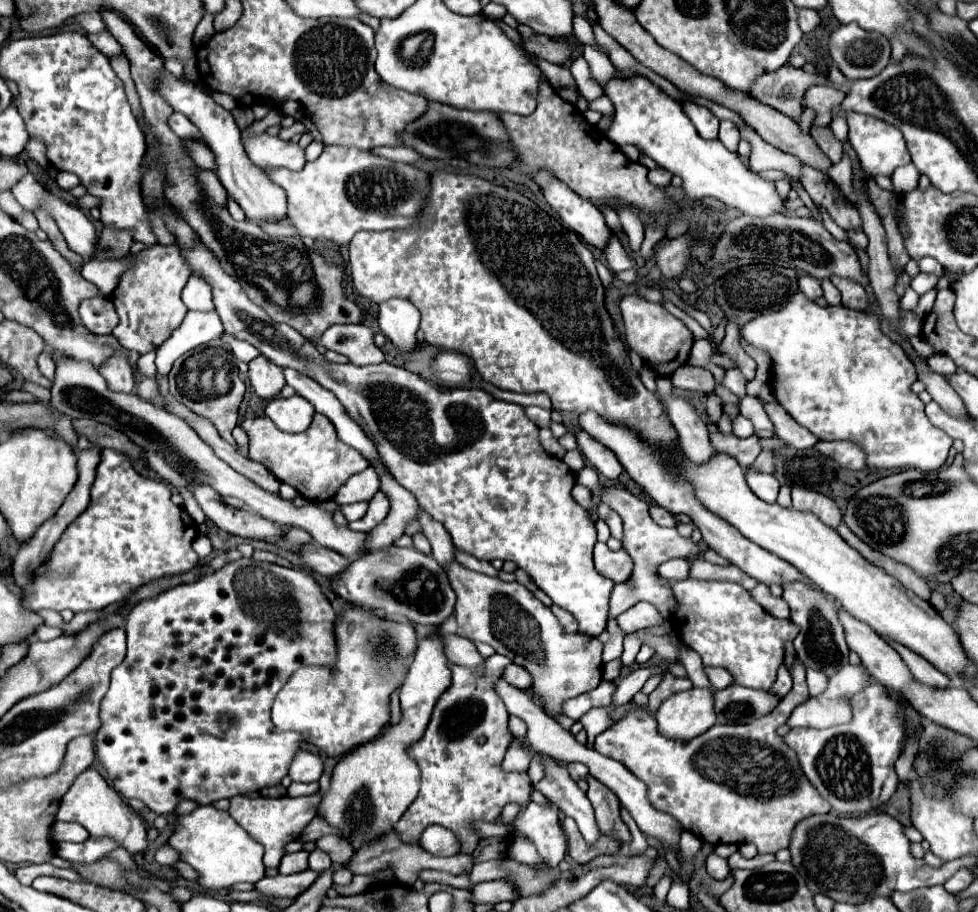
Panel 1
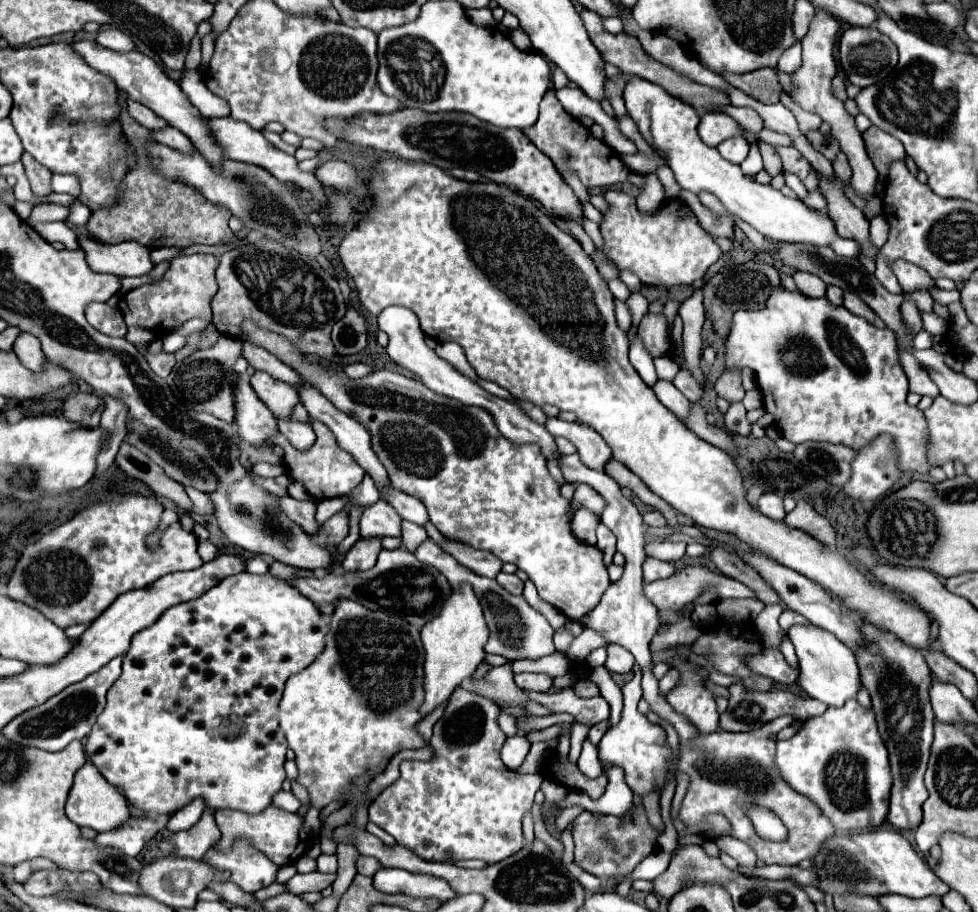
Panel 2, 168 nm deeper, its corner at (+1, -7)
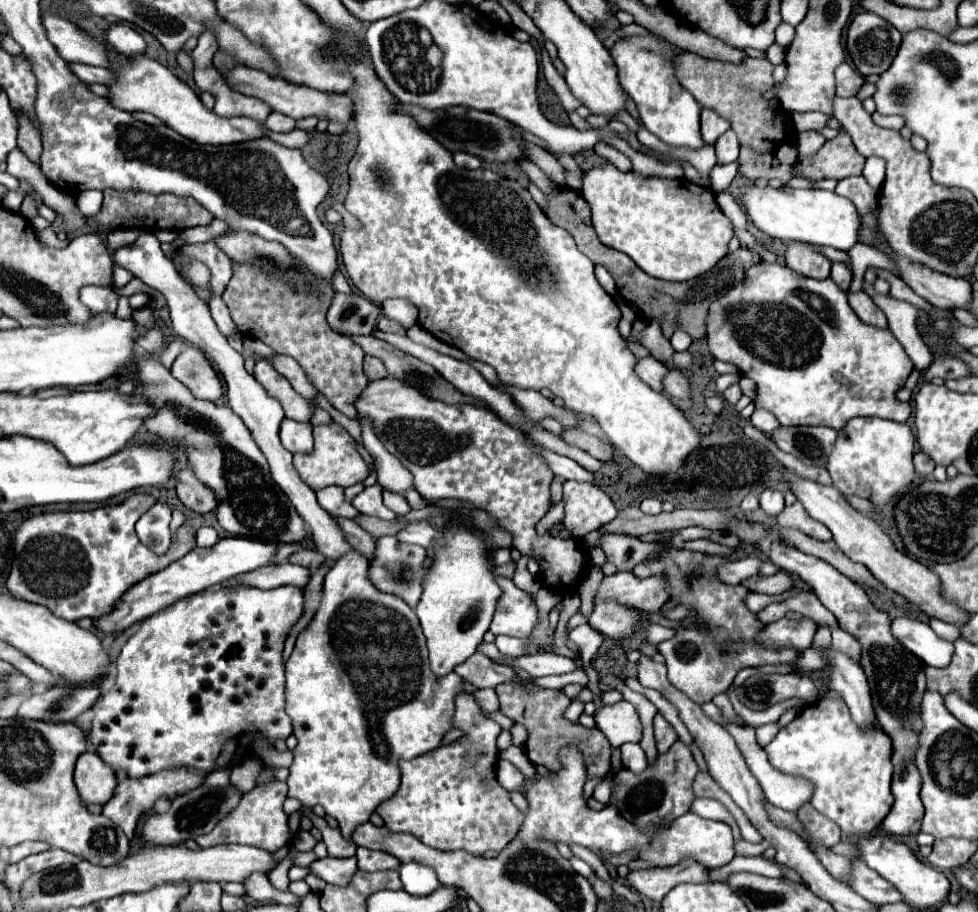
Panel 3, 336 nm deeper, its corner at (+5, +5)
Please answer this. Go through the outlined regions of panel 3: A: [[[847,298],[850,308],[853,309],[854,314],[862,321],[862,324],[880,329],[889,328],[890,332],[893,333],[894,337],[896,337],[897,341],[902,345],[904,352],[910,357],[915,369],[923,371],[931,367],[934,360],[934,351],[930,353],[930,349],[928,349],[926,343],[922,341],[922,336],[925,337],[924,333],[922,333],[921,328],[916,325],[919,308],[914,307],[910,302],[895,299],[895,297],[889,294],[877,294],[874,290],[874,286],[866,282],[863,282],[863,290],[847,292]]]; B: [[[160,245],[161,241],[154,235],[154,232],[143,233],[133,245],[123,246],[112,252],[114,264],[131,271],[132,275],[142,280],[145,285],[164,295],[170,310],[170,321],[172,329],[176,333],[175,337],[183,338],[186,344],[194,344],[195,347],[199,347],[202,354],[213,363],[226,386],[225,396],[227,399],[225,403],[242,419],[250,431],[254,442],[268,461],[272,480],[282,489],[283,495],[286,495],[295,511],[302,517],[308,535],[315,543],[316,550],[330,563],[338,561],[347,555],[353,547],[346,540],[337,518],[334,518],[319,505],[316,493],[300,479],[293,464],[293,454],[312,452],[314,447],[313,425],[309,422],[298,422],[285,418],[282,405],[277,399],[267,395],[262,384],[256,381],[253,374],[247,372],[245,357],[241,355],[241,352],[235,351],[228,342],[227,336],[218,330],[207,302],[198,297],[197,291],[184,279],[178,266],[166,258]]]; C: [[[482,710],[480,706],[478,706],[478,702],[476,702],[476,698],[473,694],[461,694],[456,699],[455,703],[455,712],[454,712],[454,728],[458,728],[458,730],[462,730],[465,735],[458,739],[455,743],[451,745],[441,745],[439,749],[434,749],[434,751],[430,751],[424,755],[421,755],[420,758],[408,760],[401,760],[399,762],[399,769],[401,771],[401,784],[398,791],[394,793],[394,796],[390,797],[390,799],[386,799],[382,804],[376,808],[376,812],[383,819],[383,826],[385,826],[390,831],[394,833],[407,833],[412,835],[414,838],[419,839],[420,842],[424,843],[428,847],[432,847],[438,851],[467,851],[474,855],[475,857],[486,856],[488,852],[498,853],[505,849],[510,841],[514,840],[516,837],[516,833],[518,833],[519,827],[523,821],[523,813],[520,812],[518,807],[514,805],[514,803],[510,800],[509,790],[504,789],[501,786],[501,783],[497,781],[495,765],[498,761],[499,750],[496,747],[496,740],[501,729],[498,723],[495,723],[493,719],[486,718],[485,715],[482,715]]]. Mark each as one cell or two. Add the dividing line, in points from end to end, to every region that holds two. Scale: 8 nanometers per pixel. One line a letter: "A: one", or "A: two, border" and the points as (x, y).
A: two, border (862, 290), (881, 310), (889, 327)
B: two, border (284, 417), (280, 422), (278, 436), (281, 444), (292, 454)
C: one

